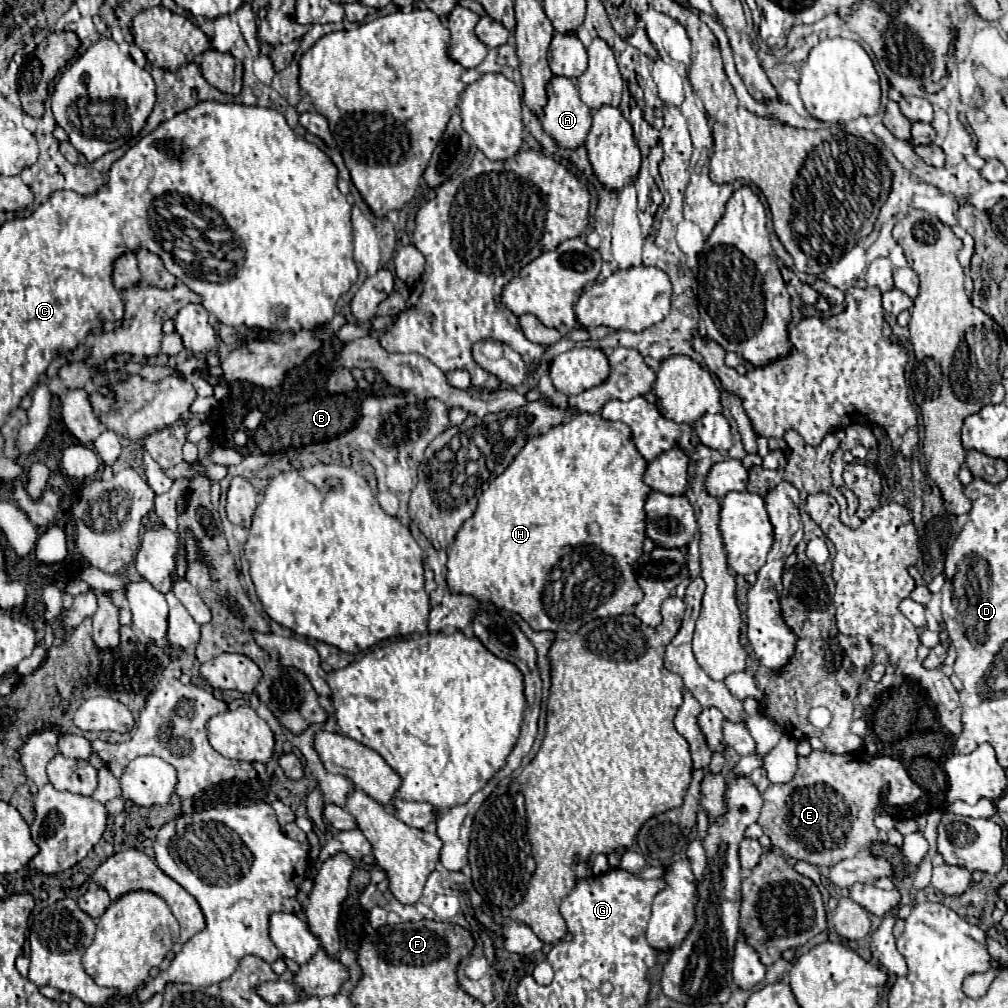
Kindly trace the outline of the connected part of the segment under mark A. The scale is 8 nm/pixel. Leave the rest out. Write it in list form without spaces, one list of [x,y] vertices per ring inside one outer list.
[[[552,76],[548,84],[548,104],[544,106],[544,132],[560,146],[576,150],[584,146],[592,126],[590,108],[582,104],[576,84],[570,78]]]

